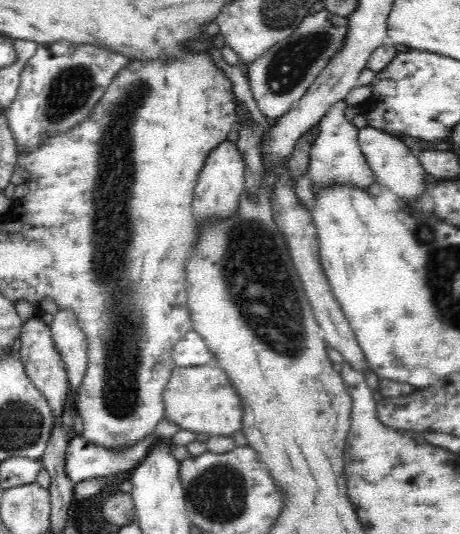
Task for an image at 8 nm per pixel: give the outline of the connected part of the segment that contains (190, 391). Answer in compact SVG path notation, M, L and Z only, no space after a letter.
M214 363L195 367L176 367L163 391L165 418L193 433L233 437L241 431L245 409L226 371Z

